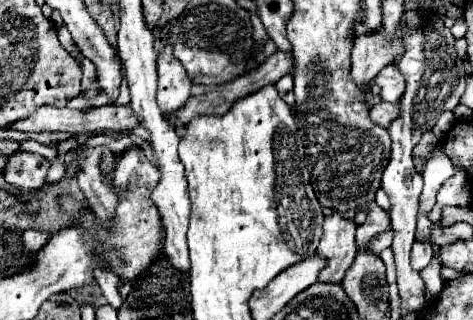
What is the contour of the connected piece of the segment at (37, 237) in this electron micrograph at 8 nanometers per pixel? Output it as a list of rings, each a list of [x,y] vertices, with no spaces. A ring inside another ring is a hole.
[[[27,230],[27,232],[23,232],[23,242],[25,242],[25,250],[39,250],[43,244],[45,244],[45,240],[49,238],[49,234],[47,232],[41,232],[41,230]]]

